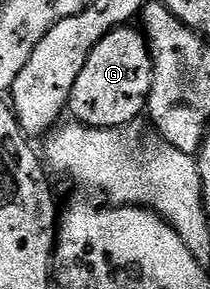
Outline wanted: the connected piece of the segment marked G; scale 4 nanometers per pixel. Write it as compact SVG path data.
M137 27L113 29L91 51L79 79L69 96L68 112L73 112L73 121L87 125L91 129L119 129L134 124L137 116L146 112L153 82L153 56L149 54L149 43L145 34Z

